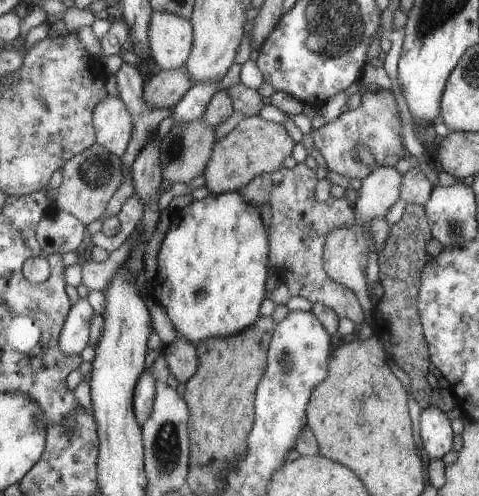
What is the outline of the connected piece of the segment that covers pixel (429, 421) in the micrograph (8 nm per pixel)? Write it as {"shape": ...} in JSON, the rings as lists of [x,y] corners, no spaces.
{"shape":[[[426,407],[419,415],[419,436],[429,459],[440,459],[450,450],[452,430],[446,414],[436,407]]]}

